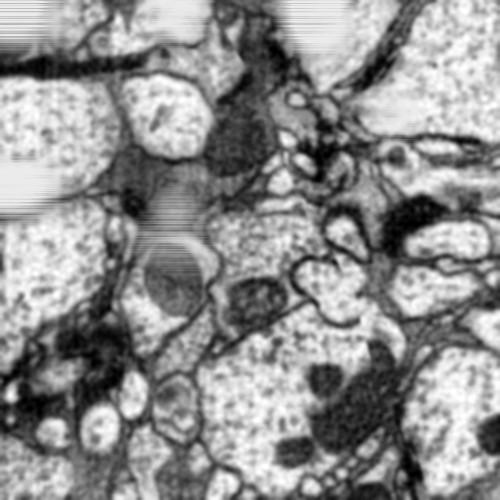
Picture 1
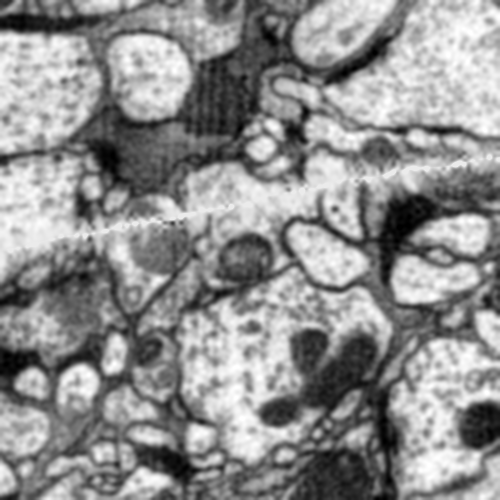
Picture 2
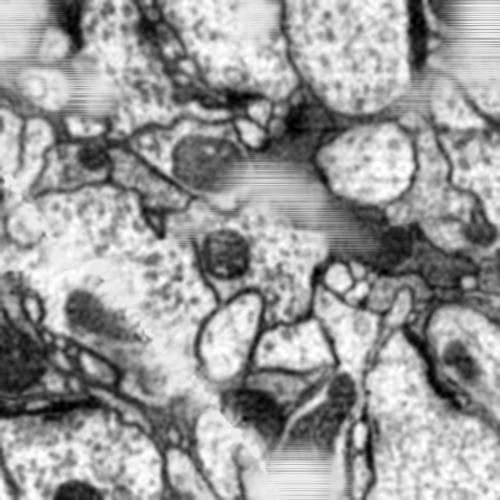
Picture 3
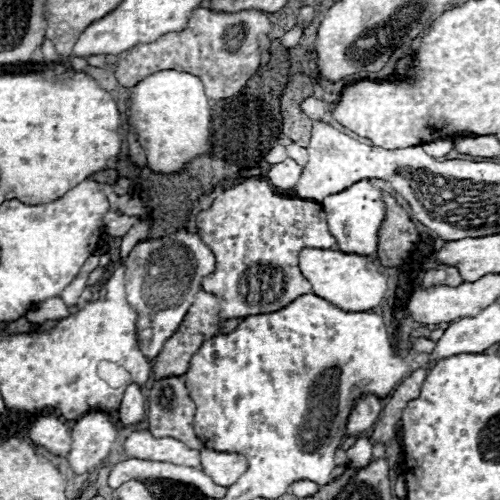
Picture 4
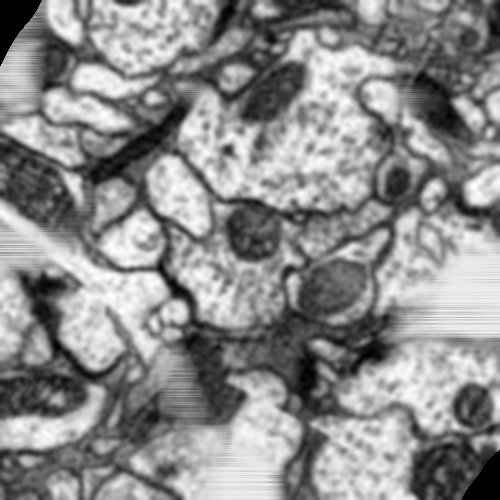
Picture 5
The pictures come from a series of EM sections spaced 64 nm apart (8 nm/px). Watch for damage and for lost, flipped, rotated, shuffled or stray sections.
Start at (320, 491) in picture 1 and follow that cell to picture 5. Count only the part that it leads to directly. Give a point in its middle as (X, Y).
(330, 36)

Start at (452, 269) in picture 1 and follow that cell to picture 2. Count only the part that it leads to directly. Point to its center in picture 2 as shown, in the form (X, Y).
(439, 256)

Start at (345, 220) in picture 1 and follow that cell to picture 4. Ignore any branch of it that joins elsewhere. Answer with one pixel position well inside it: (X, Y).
(354, 217)

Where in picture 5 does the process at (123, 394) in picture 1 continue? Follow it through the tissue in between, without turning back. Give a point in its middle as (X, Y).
(433, 191)

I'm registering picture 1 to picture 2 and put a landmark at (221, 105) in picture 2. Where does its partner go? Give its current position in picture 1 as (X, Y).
(243, 144)

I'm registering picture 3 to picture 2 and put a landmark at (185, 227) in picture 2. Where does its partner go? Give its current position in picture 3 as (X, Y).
(216, 190)

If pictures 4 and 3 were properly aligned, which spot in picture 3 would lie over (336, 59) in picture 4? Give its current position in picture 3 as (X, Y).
(452, 332)

